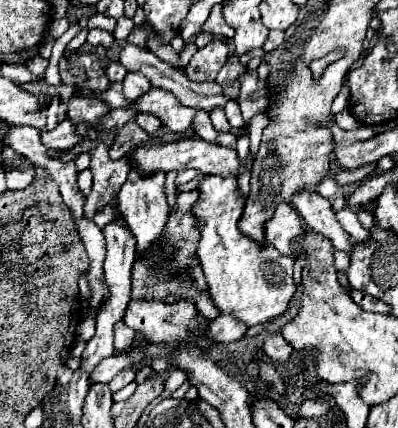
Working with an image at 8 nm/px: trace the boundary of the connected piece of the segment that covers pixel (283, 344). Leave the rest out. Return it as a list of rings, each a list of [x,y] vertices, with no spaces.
[[[274,332],[270,336],[264,338],[264,352],[266,356],[272,360],[272,362],[280,362],[280,364],[286,364],[290,354],[292,354],[292,346],[282,338],[280,332]]]

